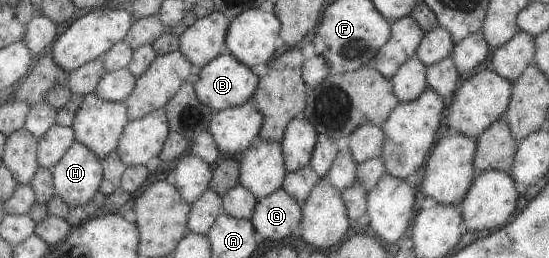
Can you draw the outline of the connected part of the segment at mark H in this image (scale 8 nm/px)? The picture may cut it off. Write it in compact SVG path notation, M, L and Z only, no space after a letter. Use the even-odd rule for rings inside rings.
M76 141L50 170L55 194L70 208L90 201L101 180L99 159Z

